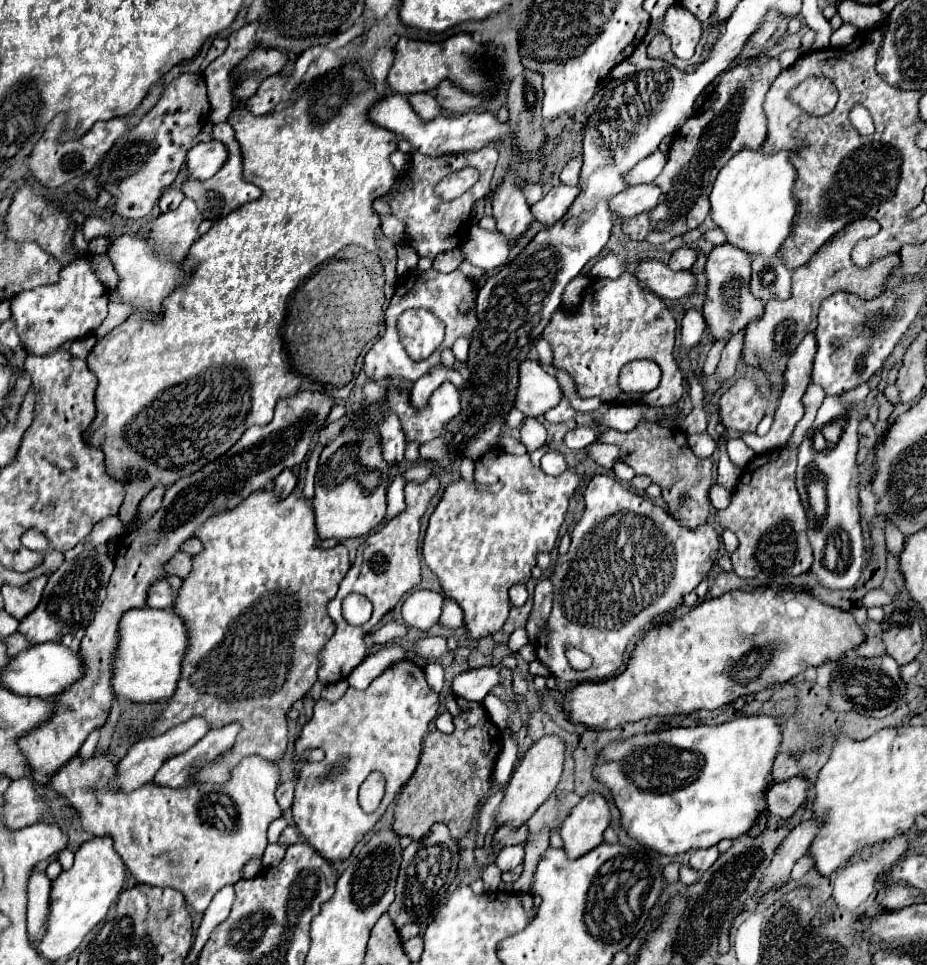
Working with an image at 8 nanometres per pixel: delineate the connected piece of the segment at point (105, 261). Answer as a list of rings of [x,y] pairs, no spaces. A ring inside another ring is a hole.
[[[106,253],[93,255],[92,267],[100,282],[110,290],[116,288],[119,279]]]

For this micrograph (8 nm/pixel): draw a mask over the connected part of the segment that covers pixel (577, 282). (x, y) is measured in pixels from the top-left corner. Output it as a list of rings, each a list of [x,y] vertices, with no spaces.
[[[576,277],[574,281],[568,283],[568,287],[564,289],[564,295],[562,295],[562,305],[566,307],[572,307],[580,301],[580,295],[584,291],[584,287],[588,285],[588,277]]]

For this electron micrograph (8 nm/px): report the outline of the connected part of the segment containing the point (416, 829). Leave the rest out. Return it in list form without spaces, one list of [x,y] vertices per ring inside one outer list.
[[[470,703],[470,711],[454,717],[454,733],[428,733],[418,769],[406,783],[396,811],[392,829],[398,835],[422,839],[434,823],[446,823],[454,839],[462,839],[476,817],[480,801],[492,787],[492,769],[502,751],[502,731],[492,723],[482,703]]]

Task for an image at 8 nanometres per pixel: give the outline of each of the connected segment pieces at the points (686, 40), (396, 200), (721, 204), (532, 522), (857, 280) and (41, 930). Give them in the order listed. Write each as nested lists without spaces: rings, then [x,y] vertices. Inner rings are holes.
[[[674,3],[666,9],[664,15],[664,33],[672,41],[672,51],[678,59],[690,59],[702,37],[702,25],[698,19],[680,3]]]
[[[488,145],[480,151],[466,153],[466,155],[444,155],[444,157],[428,157],[418,151],[410,153],[412,157],[412,179],[406,183],[406,187],[390,199],[390,209],[392,215],[402,219],[406,223],[406,243],[412,245],[420,257],[430,257],[434,259],[438,253],[456,249],[462,245],[462,241],[468,235],[468,227],[472,221],[472,205],[474,201],[482,199],[490,191],[490,179],[494,165],[498,161],[498,151],[494,145]],[[464,167],[476,167],[480,171],[478,183],[464,195],[444,201],[434,193],[434,187],[444,179],[448,173]]]
[[[744,149],[718,173],[710,193],[712,221],[726,233],[728,243],[752,255],[772,257],[786,241],[798,207],[794,199],[796,169],[790,161],[792,153],[794,151],[764,153],[762,149]]]
[[[494,447],[476,461],[474,481],[460,477],[446,487],[440,503],[430,515],[422,553],[426,565],[438,575],[444,593],[462,607],[470,637],[478,639],[502,629],[510,611],[508,589],[514,583],[526,583],[530,579],[530,569],[536,565],[538,553],[554,549],[558,531],[566,519],[568,501],[580,483],[582,475],[576,469],[568,467],[562,475],[550,477],[540,467],[532,467],[526,455],[510,455]]]
[[[864,217],[864,219],[852,221],[848,227],[838,231],[832,239],[828,239],[828,243],[824,243],[822,249],[818,249],[806,265],[794,269],[792,295],[790,299],[780,303],[780,309],[764,309],[764,315],[760,319],[754,319],[752,323],[748,323],[746,337],[744,337],[744,351],[742,351],[744,361],[748,365],[760,365],[772,375],[776,375],[776,377],[770,377],[776,389],[782,389],[782,373],[786,369],[786,363],[792,351],[798,347],[800,339],[806,333],[816,329],[816,313],[822,299],[826,299],[834,291],[856,293],[862,299],[874,299],[876,295],[880,295],[880,283],[884,283],[892,267],[900,263],[900,255],[886,255],[884,259],[876,259],[868,267],[858,267],[850,259],[850,251],[854,249],[854,245],[858,245],[858,241],[868,239],[876,233],[878,233],[878,223],[874,219]]]
[[[32,871],[28,877],[28,903],[26,903],[26,927],[28,927],[28,943],[32,949],[40,945],[40,939],[46,935],[48,913],[50,913],[50,879],[46,873]]]

